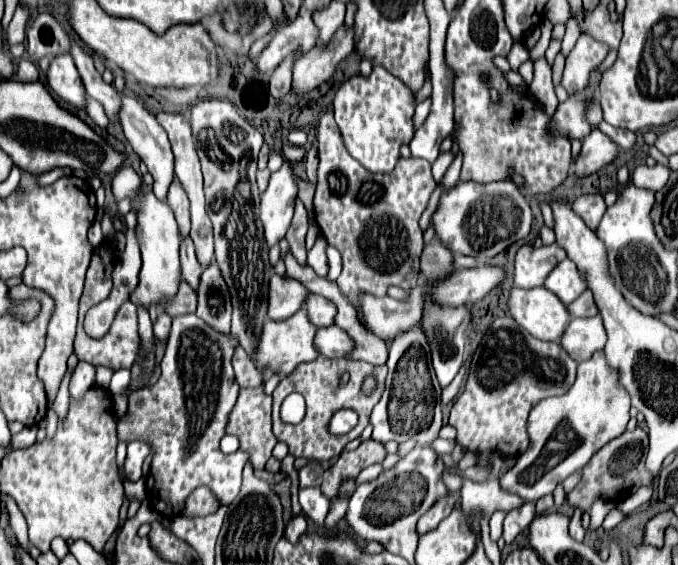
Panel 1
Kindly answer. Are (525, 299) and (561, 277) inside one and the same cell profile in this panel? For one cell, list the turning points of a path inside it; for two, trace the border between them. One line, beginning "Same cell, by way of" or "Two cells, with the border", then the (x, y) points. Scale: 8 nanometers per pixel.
Two cells, with the border (544, 287), (548, 288), (550, 292), (556, 294), (556, 296), (558, 296), (558, 298), (562, 300), (562, 302), (565, 305), (567, 305)

